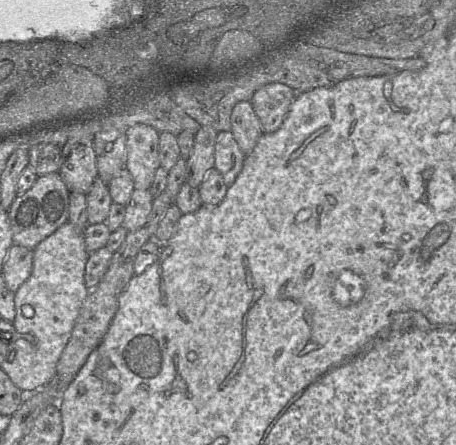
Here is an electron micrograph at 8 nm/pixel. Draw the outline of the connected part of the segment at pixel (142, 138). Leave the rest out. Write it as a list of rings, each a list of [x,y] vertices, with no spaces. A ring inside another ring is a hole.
[[[145,124],[131,126],[126,131],[127,160],[125,168],[134,179],[134,188],[149,190],[159,159],[159,132]]]

